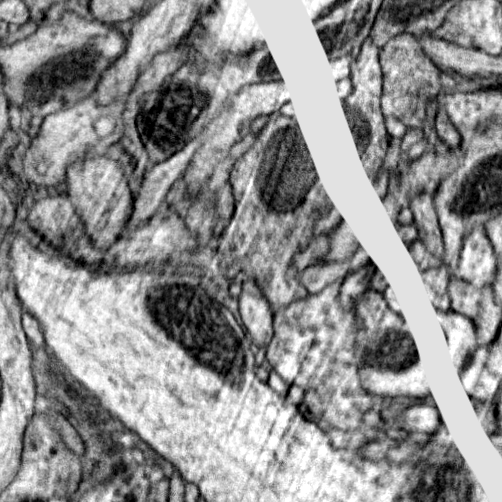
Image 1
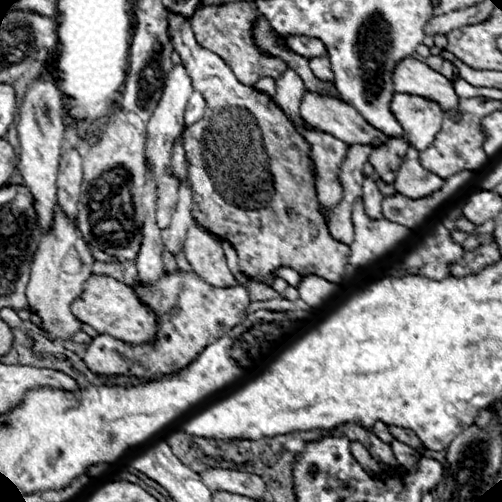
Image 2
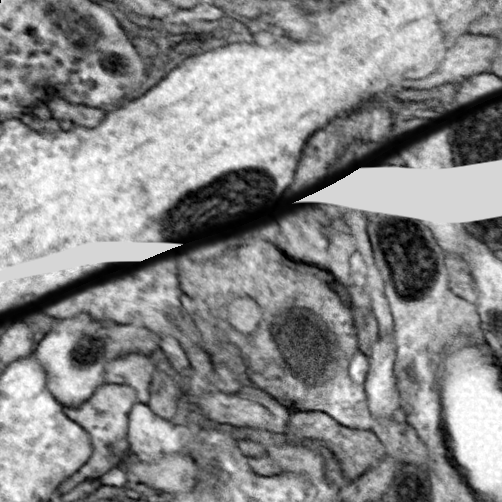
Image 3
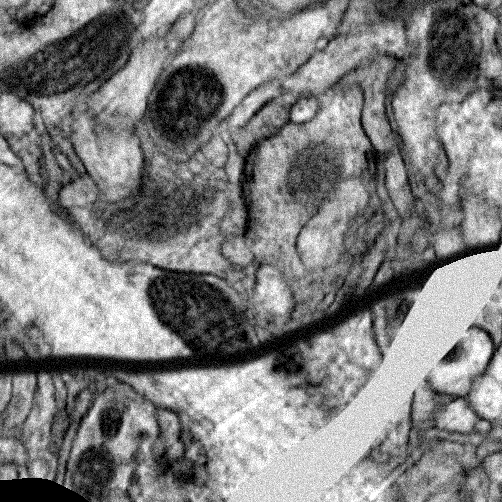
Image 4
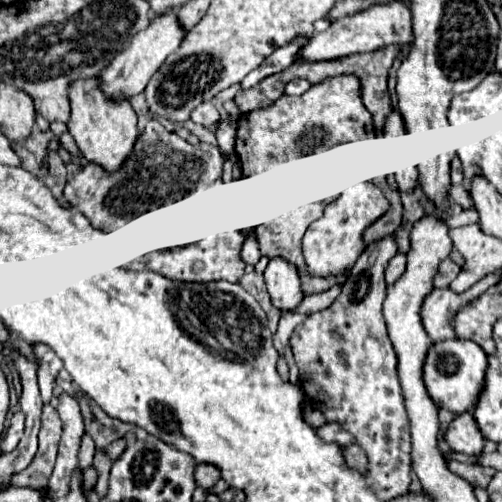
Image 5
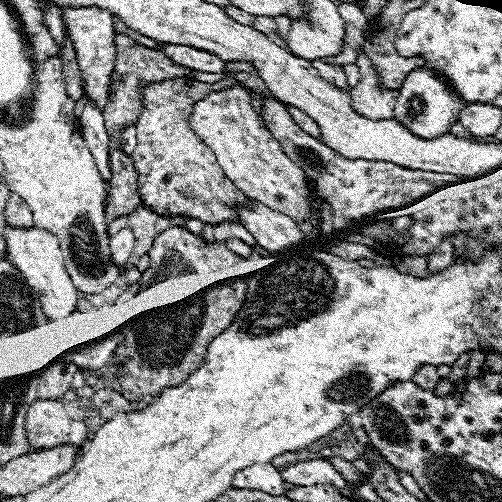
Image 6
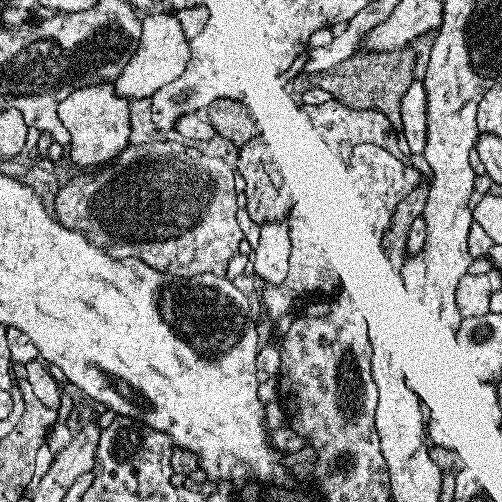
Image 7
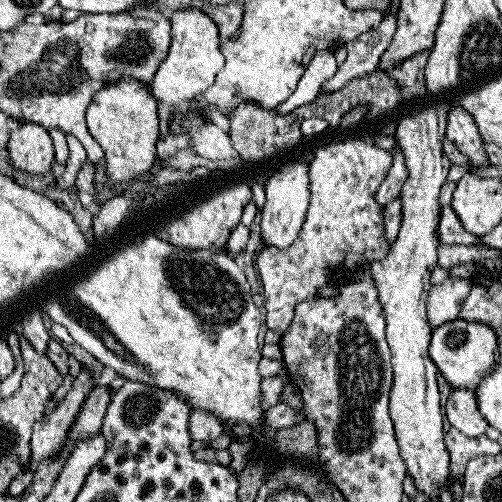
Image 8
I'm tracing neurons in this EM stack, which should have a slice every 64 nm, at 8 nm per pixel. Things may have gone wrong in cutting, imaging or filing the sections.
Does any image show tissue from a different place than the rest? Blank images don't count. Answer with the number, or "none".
none

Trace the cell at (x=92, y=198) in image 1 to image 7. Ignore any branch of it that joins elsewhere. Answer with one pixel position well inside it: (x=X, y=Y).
(x=98, y=118)

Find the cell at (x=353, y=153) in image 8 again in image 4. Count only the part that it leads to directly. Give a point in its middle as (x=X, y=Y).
(x=323, y=243)

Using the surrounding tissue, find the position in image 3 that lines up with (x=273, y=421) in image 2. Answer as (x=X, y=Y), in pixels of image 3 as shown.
(x=163, y=95)

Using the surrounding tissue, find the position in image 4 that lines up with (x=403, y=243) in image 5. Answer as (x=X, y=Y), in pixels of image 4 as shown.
(x=391, y=246)

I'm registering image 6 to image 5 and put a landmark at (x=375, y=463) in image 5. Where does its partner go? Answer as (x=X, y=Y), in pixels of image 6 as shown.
(x=476, y=213)

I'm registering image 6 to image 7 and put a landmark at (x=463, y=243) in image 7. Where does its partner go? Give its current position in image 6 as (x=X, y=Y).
(x=324, y=81)

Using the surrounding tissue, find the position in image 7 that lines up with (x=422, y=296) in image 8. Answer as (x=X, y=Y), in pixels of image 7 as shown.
(x=457, y=293)

